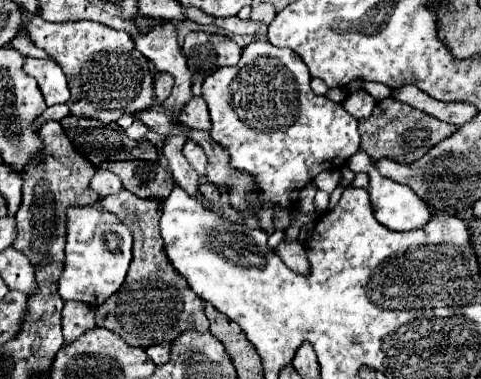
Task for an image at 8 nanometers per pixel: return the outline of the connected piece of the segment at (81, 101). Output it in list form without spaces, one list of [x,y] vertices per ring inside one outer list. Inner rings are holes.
[[[33,17],[27,23],[31,41],[45,49],[65,71],[69,81],[69,109],[75,117],[89,117],[101,123],[117,121],[125,113],[151,109],[155,103],[153,77],[149,61],[135,49],[131,37],[125,31],[111,29],[97,21],[69,21],[47,23],[41,17]]]

